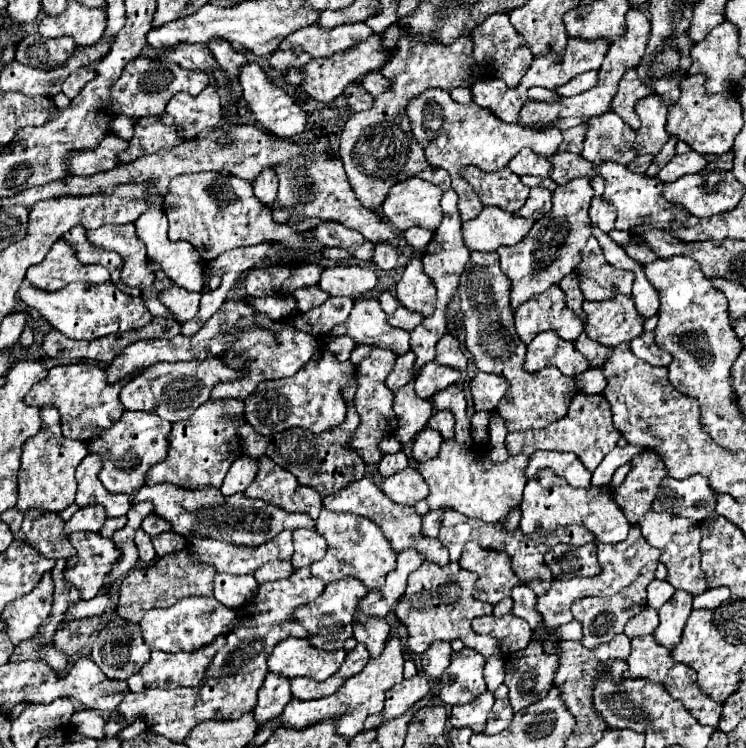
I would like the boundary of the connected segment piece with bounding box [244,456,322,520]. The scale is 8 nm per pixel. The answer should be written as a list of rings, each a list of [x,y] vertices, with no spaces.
[[[260,456],[256,462],[258,474],[244,492],[248,498],[260,498],[268,504],[284,508],[286,512],[308,514],[312,520],[318,518],[322,498],[314,492],[314,488],[298,484],[292,472],[280,468],[268,456]]]

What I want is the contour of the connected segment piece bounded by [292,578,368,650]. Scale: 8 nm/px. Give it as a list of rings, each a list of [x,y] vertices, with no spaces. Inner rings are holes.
[[[342,578],[324,588],[324,592],[310,604],[296,608],[292,618],[308,630],[308,642],[322,650],[340,650],[348,638],[352,638],[352,614],[360,598],[364,598],[368,590],[356,578]]]

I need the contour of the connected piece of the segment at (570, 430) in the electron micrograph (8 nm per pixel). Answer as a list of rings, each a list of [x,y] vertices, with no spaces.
[[[578,392],[568,408],[568,416],[548,424],[548,428],[542,430],[528,430],[528,432],[516,432],[516,434],[508,434],[506,436],[506,448],[510,454],[520,454],[520,450],[524,446],[532,446],[536,450],[556,450],[556,452],[574,452],[580,462],[594,472],[596,466],[600,464],[600,460],[616,446],[620,438],[618,428],[612,422],[612,412],[610,412],[610,404],[608,400],[604,400],[604,396],[600,394],[584,394]]]

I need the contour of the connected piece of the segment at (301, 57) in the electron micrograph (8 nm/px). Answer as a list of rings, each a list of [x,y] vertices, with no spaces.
[[[274,50],[274,52],[270,54],[270,64],[272,64],[272,68],[282,70],[282,72],[288,72],[288,70],[292,70],[292,68],[302,68],[302,66],[306,66],[310,60],[312,60],[312,56],[308,56],[306,52],[296,54],[294,50]]]

